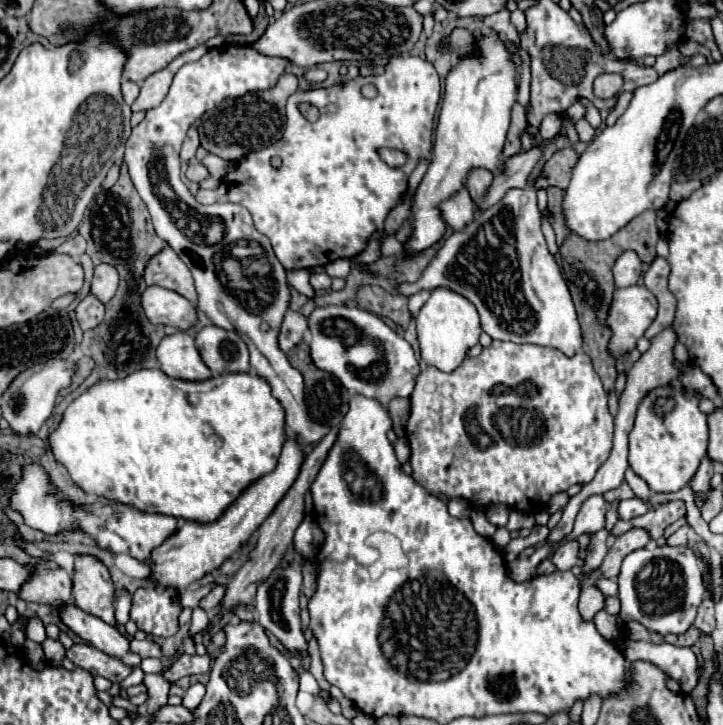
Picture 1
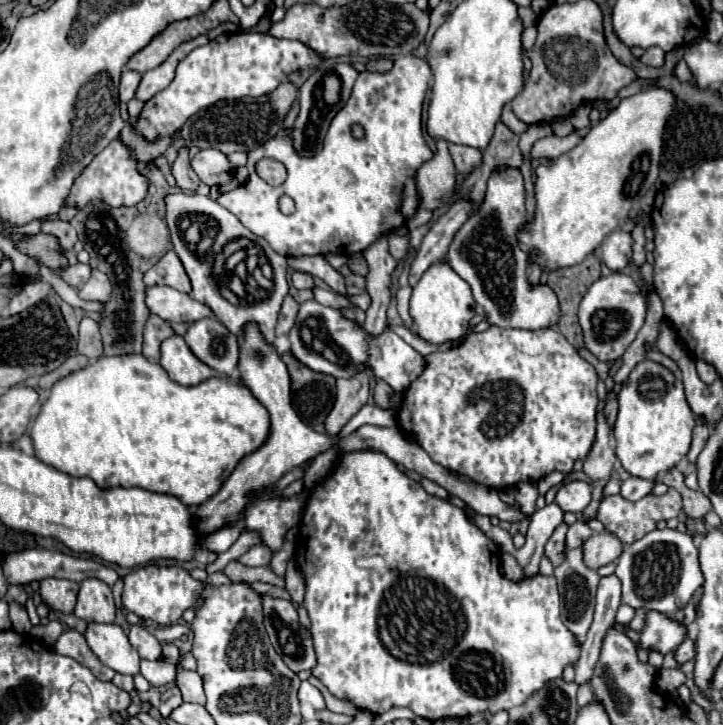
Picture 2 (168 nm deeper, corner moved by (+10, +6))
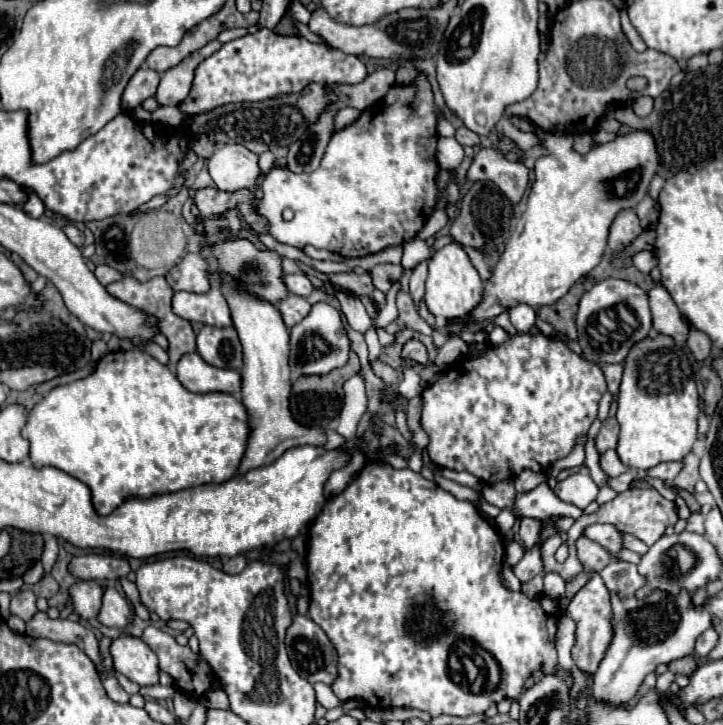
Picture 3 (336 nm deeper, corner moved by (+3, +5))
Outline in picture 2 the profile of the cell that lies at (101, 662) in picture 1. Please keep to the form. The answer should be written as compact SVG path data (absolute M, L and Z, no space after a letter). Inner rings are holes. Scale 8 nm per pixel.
M72 629L64 631L64 633L60 635L60 639L56 641L54 651L60 653L60 655L66 655L66 657L72 657L72 659L76 659L78 663L86 665L100 681L112 681L112 677L114 677L114 671L112 671L108 665L104 665L104 663L90 651L88 643L84 641L84 635L78 633L78 631L72 631Z

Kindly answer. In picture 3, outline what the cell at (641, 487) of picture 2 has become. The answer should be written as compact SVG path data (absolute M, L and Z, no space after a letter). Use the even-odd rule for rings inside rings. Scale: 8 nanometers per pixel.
M683 460L681 462L661 462L661 464L653 466L647 474L655 476L655 478L661 478L663 482L671 482L679 474L681 466L683 466Z

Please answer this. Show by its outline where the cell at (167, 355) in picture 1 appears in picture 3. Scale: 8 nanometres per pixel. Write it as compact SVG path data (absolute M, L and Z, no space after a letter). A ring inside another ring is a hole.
M197 352L185 354L179 360L177 378L191 392L225 392L233 396L241 392L241 374L237 370L215 368Z

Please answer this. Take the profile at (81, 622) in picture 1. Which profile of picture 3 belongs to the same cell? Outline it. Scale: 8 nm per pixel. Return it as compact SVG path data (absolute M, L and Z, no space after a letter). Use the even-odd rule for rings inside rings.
M123 636L113 640L111 654L115 670L127 676L131 682L137 682L139 686L153 686L159 682L161 670L157 656L141 638Z

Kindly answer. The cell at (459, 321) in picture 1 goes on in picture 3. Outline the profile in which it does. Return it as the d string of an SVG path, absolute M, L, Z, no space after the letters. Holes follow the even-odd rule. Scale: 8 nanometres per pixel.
M451 242L437 250L429 260L429 276L425 284L425 304L437 318L459 318L469 314L481 300L483 280L471 264L459 242Z

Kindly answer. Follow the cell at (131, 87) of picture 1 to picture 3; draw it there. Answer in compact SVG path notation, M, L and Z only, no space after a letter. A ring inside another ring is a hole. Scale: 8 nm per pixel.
M139 68L133 78L129 80L127 88L123 90L123 96L121 96L121 106L123 110L131 110L135 106L139 106L143 100L155 96L157 92L157 86L159 86L159 80L161 80L161 74L151 70L151 68Z

